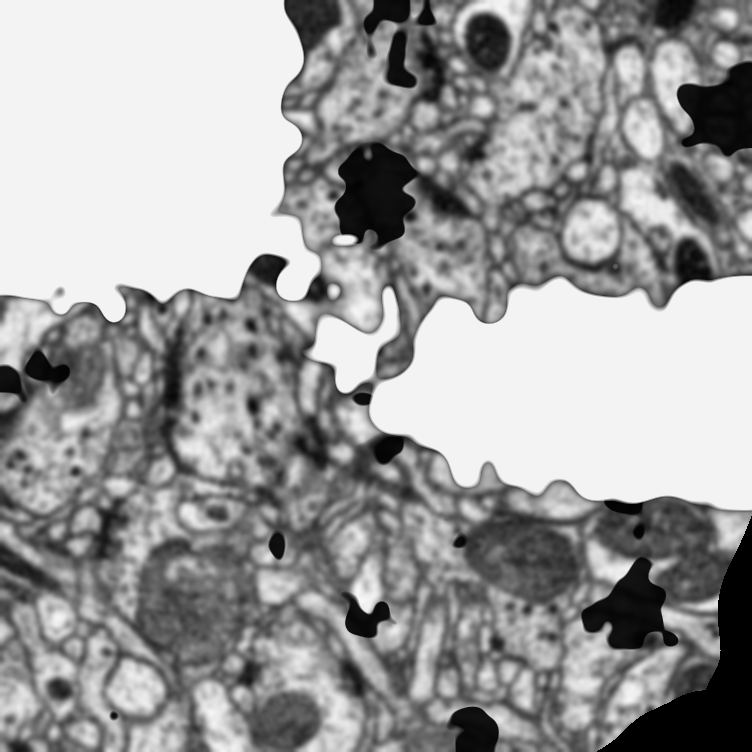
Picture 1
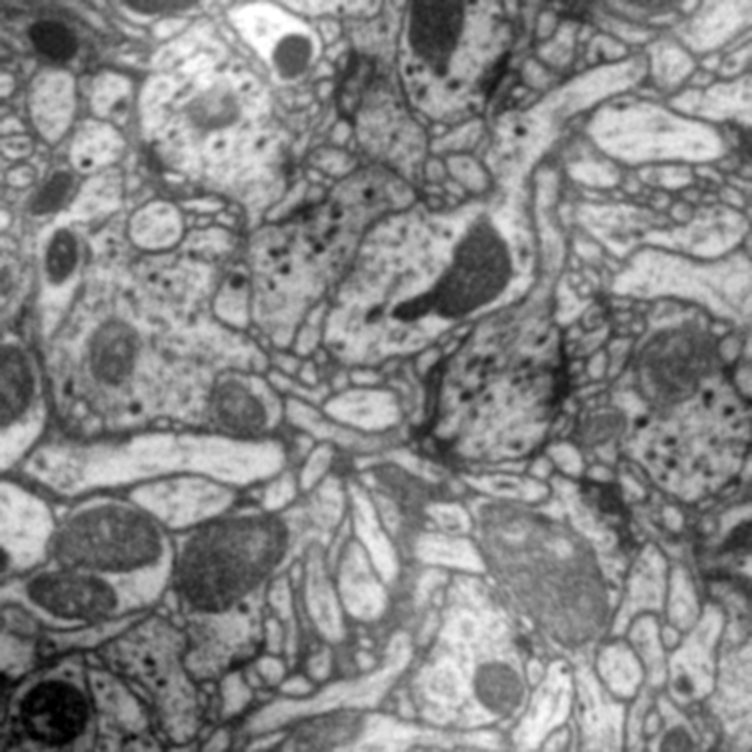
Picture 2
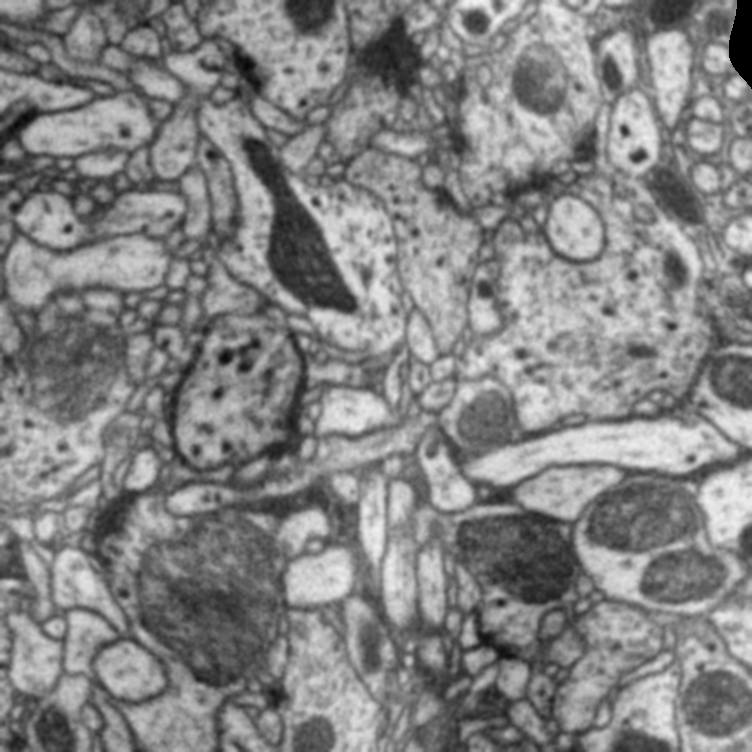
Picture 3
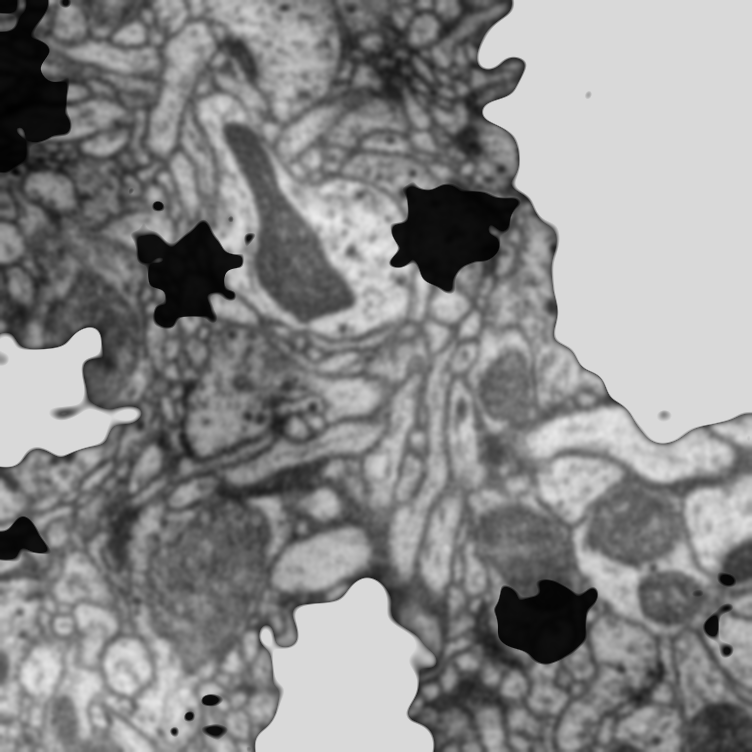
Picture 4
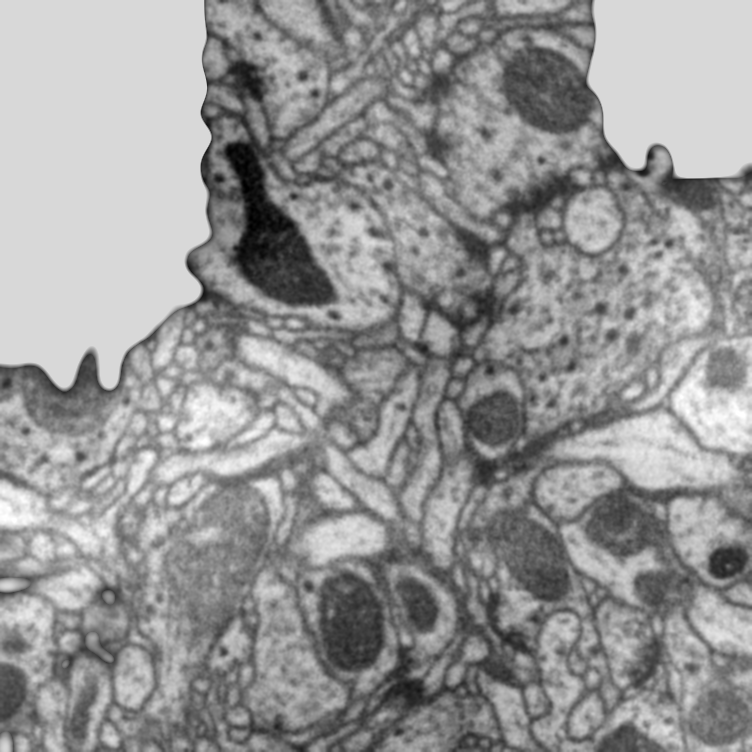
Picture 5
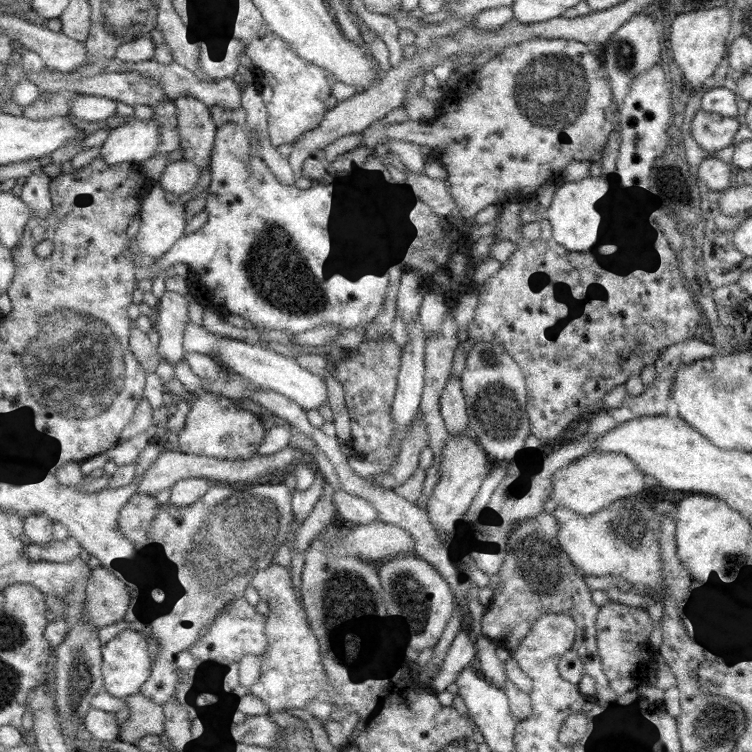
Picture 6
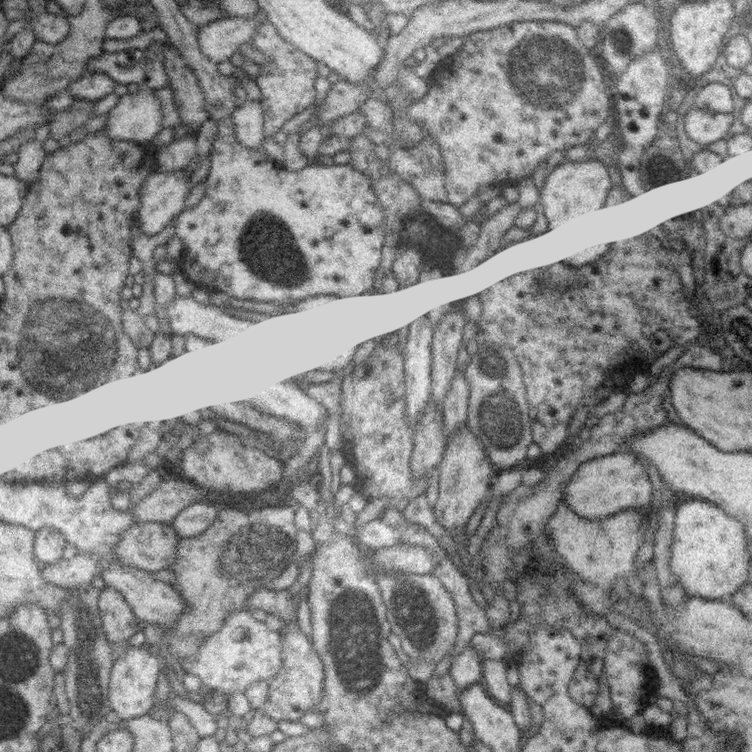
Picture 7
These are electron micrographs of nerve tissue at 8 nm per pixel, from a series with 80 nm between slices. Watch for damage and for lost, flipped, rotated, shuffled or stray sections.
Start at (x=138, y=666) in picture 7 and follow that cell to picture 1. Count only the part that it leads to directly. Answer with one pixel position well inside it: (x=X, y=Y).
(x=139, y=689)

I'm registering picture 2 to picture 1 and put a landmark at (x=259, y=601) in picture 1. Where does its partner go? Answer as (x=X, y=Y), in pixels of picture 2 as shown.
(x=493, y=572)

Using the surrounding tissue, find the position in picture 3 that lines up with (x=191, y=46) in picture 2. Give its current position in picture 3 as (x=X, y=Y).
(x=560, y=12)

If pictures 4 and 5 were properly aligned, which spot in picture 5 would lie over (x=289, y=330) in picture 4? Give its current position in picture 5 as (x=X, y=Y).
(x=272, y=315)

